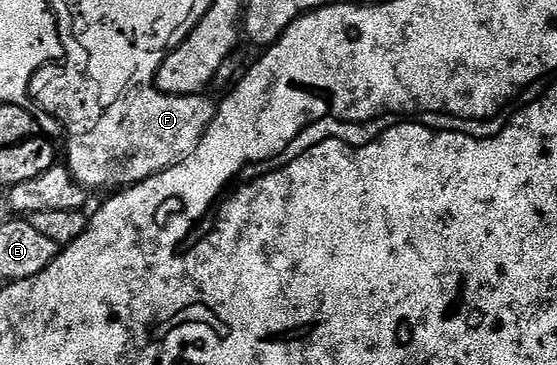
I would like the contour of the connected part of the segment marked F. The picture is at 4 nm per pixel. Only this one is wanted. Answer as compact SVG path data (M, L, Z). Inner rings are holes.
M149 86L141 96L141 116L127 114L127 130L123 130L123 134L135 134L135 138L111 138L111 134L119 134L119 114L113 114L111 122L107 122L107 130L103 130L99 138L75 138L75 142L65 142L65 165L91 192L115 192L136 186L188 158L197 144L201 144L209 124L213 124L216 109L216 99L206 98L203 92L164 94Z

